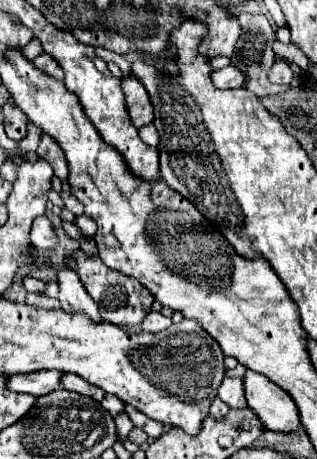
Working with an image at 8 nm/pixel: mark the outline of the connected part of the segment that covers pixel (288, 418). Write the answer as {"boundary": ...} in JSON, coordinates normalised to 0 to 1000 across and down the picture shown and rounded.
{"boundary":[[[779,806],[767,815],[767,850],[779,885],[811,902],[836,932],[868,941],[924,941],[950,928],[931,876],[830,815]]]}

